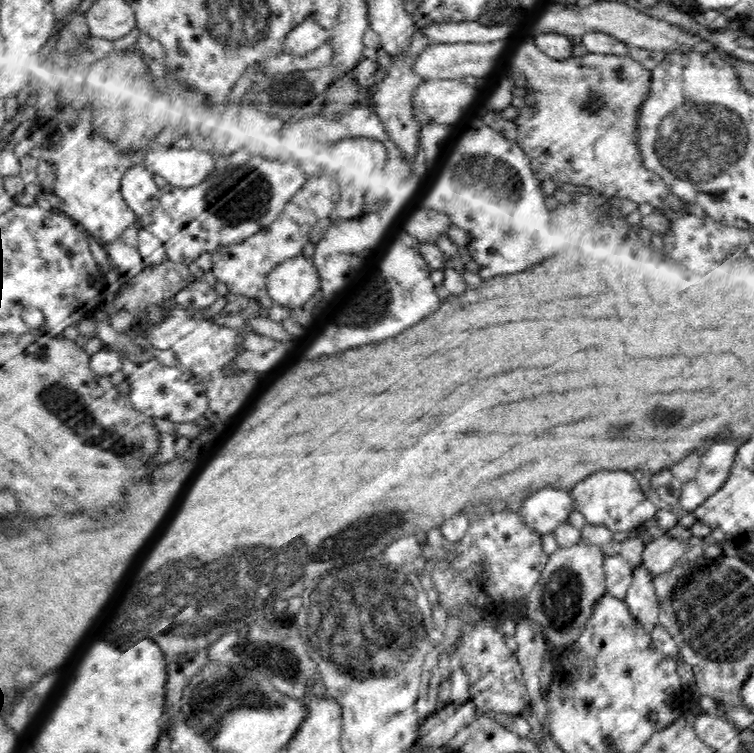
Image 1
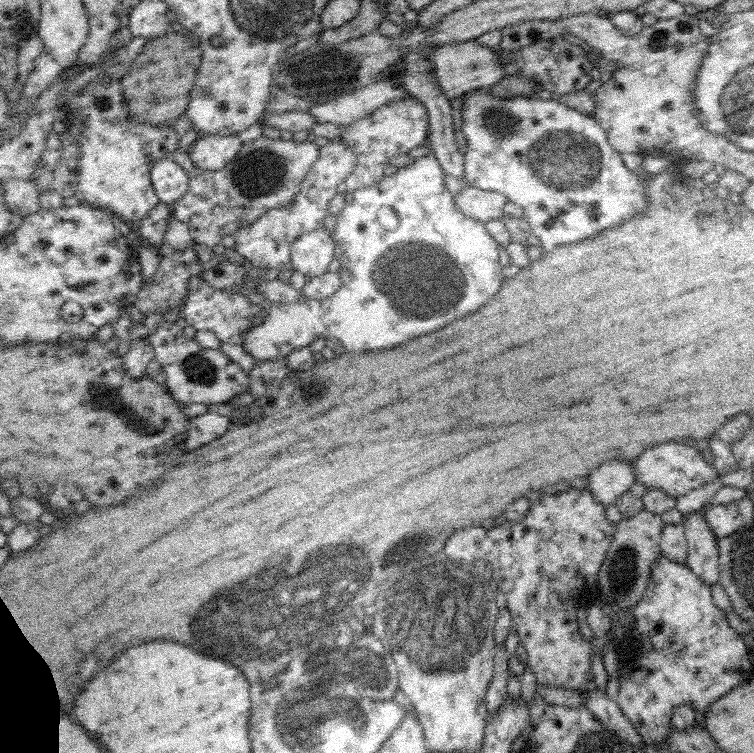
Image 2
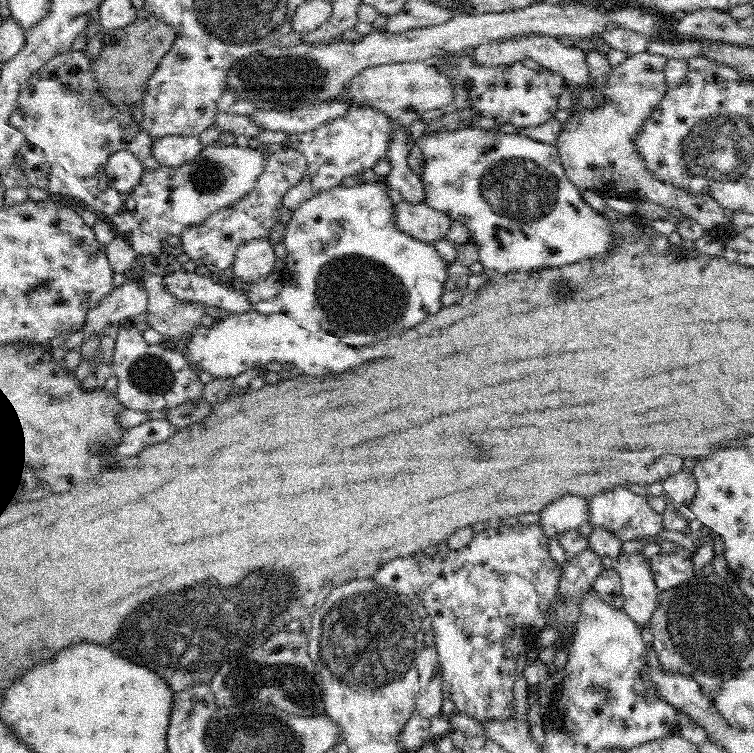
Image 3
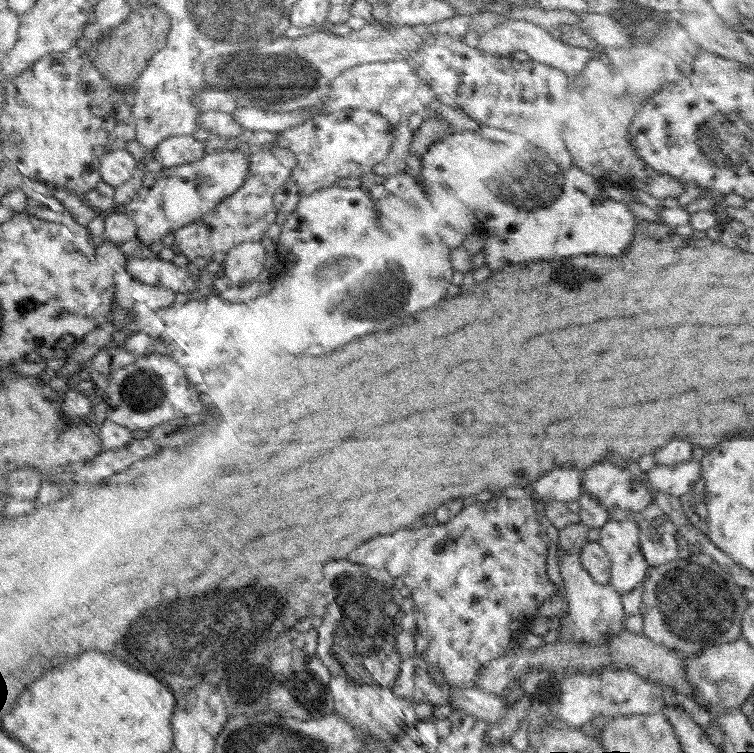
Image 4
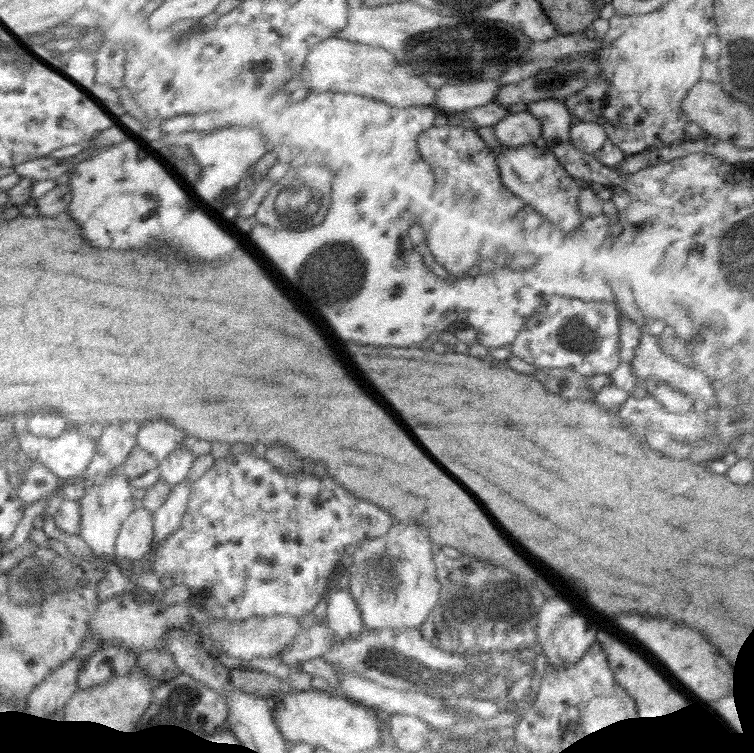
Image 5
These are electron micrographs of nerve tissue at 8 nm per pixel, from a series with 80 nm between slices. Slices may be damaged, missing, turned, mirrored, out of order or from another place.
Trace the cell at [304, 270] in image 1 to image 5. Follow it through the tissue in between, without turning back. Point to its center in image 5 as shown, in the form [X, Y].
[457, 246]

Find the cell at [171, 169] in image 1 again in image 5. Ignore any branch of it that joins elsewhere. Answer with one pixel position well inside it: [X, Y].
[520, 129]

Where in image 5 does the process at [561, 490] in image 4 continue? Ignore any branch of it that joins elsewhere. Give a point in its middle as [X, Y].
[160, 439]

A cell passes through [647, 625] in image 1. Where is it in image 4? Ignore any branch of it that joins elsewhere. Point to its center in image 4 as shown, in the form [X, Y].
[621, 540]

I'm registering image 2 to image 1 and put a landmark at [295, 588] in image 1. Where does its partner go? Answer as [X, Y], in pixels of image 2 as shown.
[367, 592]

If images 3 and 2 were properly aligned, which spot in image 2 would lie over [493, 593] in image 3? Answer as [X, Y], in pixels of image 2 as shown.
[557, 557]

